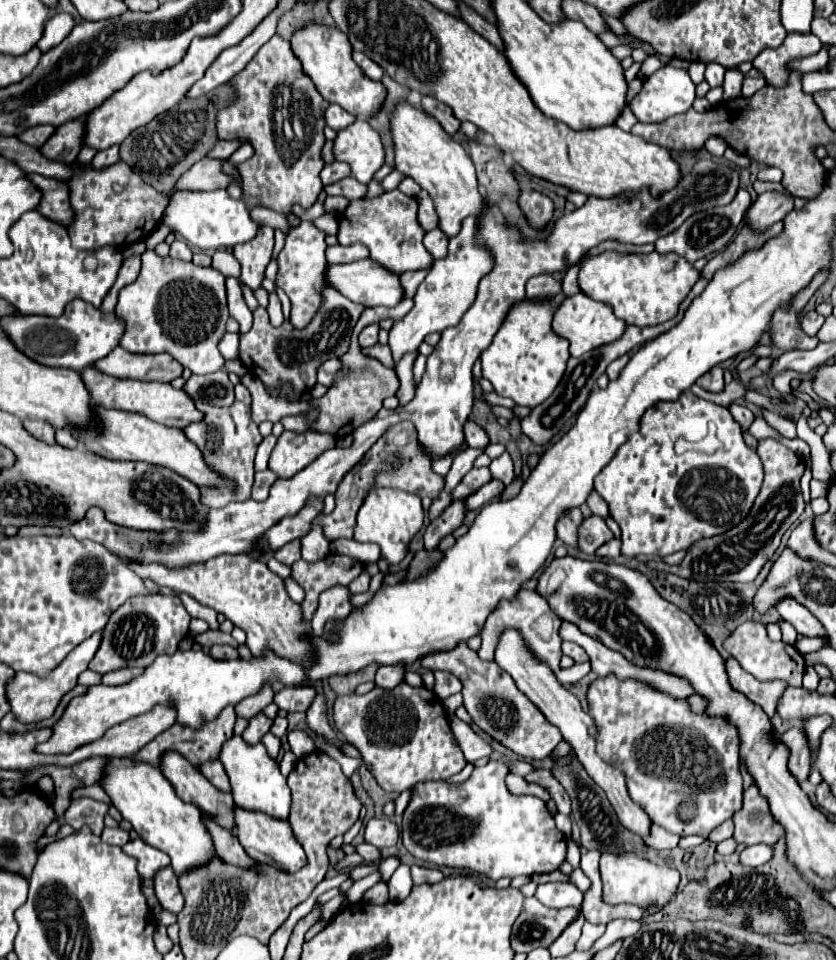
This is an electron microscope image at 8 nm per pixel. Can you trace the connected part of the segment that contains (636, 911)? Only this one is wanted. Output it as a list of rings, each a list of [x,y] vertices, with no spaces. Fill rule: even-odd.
[[[590,875],[592,887],[590,891],[584,893],[584,903],[582,903],[582,913],[584,919],[590,923],[610,923],[614,919],[628,919],[632,917],[634,921],[642,921],[644,909],[634,907],[634,905],[608,905],[602,899],[602,881],[594,875]]]

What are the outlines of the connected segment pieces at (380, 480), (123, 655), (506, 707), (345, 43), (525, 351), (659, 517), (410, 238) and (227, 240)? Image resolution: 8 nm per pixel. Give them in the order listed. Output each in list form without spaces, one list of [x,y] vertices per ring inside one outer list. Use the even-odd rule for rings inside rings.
[[[402,421],[402,423],[390,425],[390,429],[362,457],[362,461],[340,481],[340,485],[336,489],[336,509],[330,515],[318,515],[314,525],[322,525],[324,535],[330,541],[340,539],[340,537],[352,539],[356,513],[370,487],[404,489],[408,493],[432,499],[442,491],[442,485],[444,485],[444,477],[440,477],[432,471],[432,461],[426,455],[422,455],[422,451],[420,451],[420,445],[416,439],[416,427],[410,421]]]
[[[150,595],[132,597],[118,611],[112,613],[108,625],[104,627],[104,637],[98,653],[90,661],[90,669],[104,675],[122,667],[148,667],[162,653],[172,655],[178,651],[180,641],[188,635],[190,615],[178,597]]]
[[[458,643],[454,651],[434,651],[434,655],[426,655],[426,659],[422,659],[422,667],[430,671],[454,673],[462,681],[464,707],[472,721],[518,757],[540,761],[548,757],[562,741],[558,727],[548,723],[548,719],[534,707],[534,703],[530,703],[530,699],[518,691],[510,675],[506,675],[494,661],[482,661],[476,651],[468,649],[466,643]]]
[[[302,27],[302,31],[294,31],[294,39],[290,39],[290,45],[294,55],[302,63],[304,73],[310,75],[320,95],[324,95],[328,103],[338,103],[348,113],[354,113],[358,117],[370,117],[380,109],[380,103],[386,97],[384,85],[380,81],[368,79],[354,63],[350,41],[342,31],[338,31],[338,27]]]
[[[561,291],[552,301],[546,303],[530,303],[528,299],[524,299],[508,311],[502,327],[494,335],[492,345],[480,355],[482,377],[486,377],[492,383],[498,395],[512,399],[516,405],[532,409],[554,393],[566,371],[570,353],[568,339],[556,335],[550,323],[556,307],[565,298]]]
[[[684,393],[674,403],[658,403],[648,409],[640,421],[640,431],[630,433],[630,439],[618,447],[606,469],[594,479],[594,489],[610,507],[612,519],[622,531],[622,555],[634,559],[638,555],[660,555],[666,557],[676,551],[688,551],[692,543],[704,537],[714,537],[736,527],[740,519],[746,519],[758,491],[762,487],[764,471],[762,461],[754,449],[750,449],[742,439],[740,425],[732,419],[726,407],[712,401],[700,399],[694,393]],[[708,423],[716,423],[716,433],[722,443],[714,455],[676,455],[674,443],[684,437],[686,441],[698,441],[706,435]]]
[[[386,191],[374,199],[350,201],[344,213],[338,217],[338,243],[352,245],[362,243],[370,249],[370,259],[378,261],[392,273],[404,273],[414,269],[426,269],[432,265],[432,255],[422,245],[426,235],[424,227],[418,223],[418,203],[414,197],[404,195],[402,191]]]
[[[226,189],[218,191],[176,191],[170,199],[170,205],[162,219],[166,225],[180,233],[190,245],[206,251],[206,249],[232,249],[238,243],[246,243],[254,239],[260,229],[250,217],[248,207],[242,199],[232,199]]]

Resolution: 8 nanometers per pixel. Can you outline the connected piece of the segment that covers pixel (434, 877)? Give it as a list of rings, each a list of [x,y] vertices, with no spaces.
[[[414,865],[412,867],[412,879],[414,879],[414,885],[422,885],[422,883],[438,883],[444,879],[444,875],[440,869],[428,869],[428,867]]]

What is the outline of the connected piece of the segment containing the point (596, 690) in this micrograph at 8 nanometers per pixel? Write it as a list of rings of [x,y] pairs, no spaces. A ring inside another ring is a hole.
[[[616,675],[598,677],[590,683],[588,693],[588,713],[594,719],[596,727],[596,751],[598,755],[618,767],[626,775],[630,797],[642,805],[648,817],[670,831],[670,795],[688,795],[688,803],[696,807],[696,817],[692,821],[672,821],[676,835],[702,835],[708,837],[710,831],[730,819],[742,807],[742,775],[740,775],[740,739],[734,723],[726,717],[710,717],[706,713],[692,713],[686,699],[674,699],[662,691],[656,691],[652,685],[636,679],[618,679]],[[696,745],[708,745],[708,749],[698,751]]]

